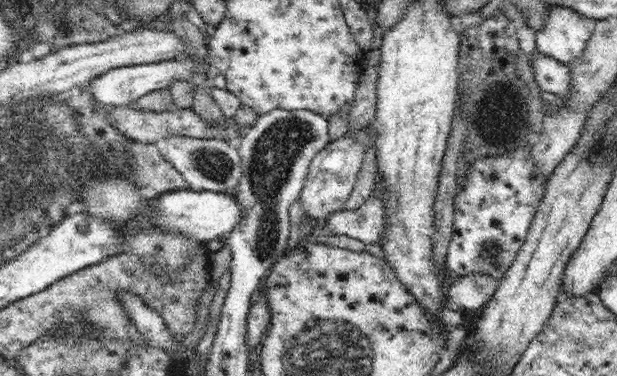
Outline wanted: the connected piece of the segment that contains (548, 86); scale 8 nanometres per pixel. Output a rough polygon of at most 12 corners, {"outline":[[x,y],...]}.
{"outline":[[533,48],[529,62],[541,92],[569,96],[569,66]]}

